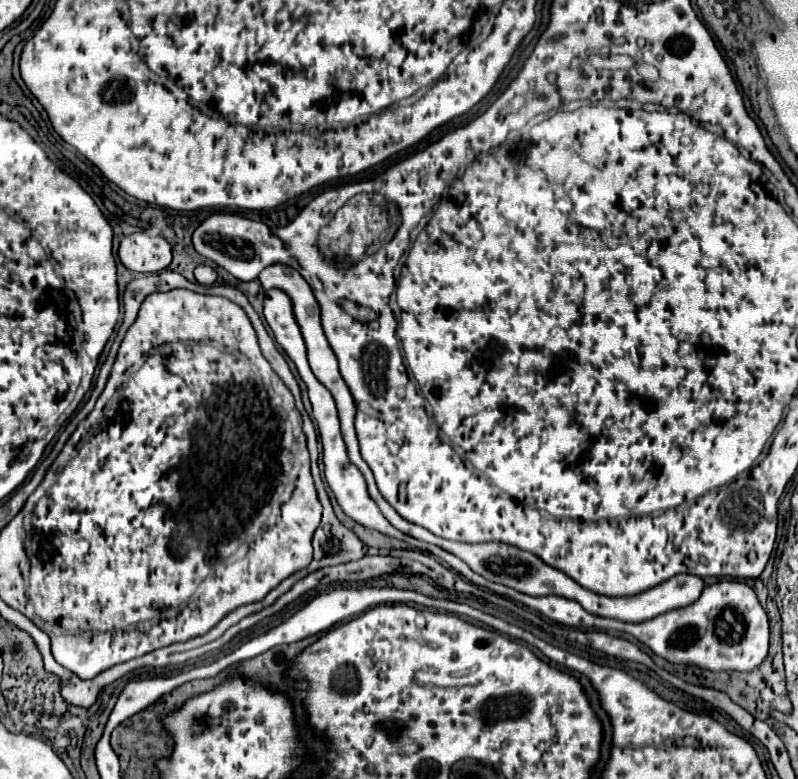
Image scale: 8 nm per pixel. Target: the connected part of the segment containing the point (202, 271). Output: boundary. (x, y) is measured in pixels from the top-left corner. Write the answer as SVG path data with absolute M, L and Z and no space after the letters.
M200 265L200 267L196 267L194 275L196 275L196 281L202 283L202 285L214 285L214 281L216 281L216 277L218 277L216 271L214 271L212 267L208 267L208 265Z

